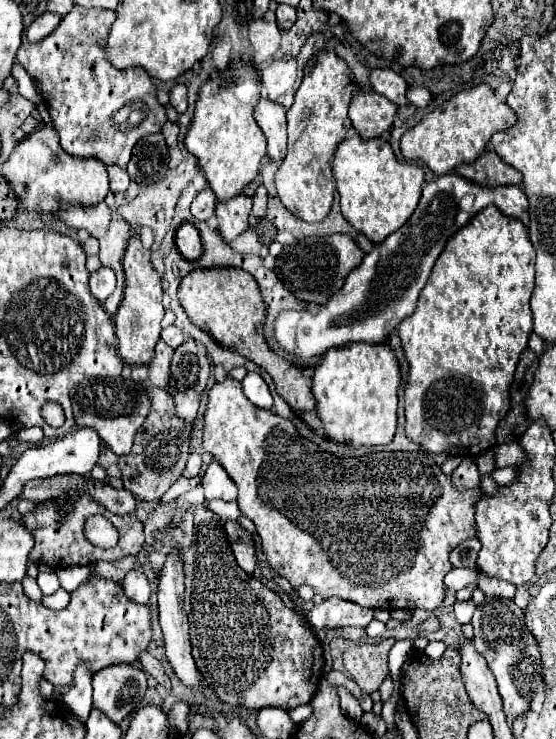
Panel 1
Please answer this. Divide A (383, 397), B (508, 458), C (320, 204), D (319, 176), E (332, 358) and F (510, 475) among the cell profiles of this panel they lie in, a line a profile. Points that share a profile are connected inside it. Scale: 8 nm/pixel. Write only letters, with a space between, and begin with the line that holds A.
A E
B
C D
F

